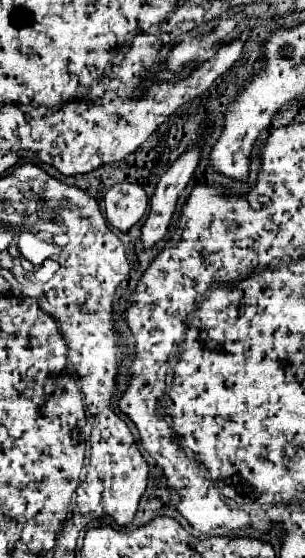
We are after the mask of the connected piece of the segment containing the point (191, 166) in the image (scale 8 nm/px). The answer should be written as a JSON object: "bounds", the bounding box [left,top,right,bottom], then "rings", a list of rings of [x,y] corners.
{"bounds":[142,148,200,250],"rings":[[[190,148],[160,178],[160,182],[154,190],[154,196],[150,198],[148,218],[142,226],[142,246],[146,250],[154,248],[156,242],[160,242],[166,236],[168,224],[172,220],[176,202],[178,202],[178,196],[182,194],[182,190],[190,182],[190,176],[194,174],[194,170],[198,166],[198,158],[200,158],[198,150]]]}

